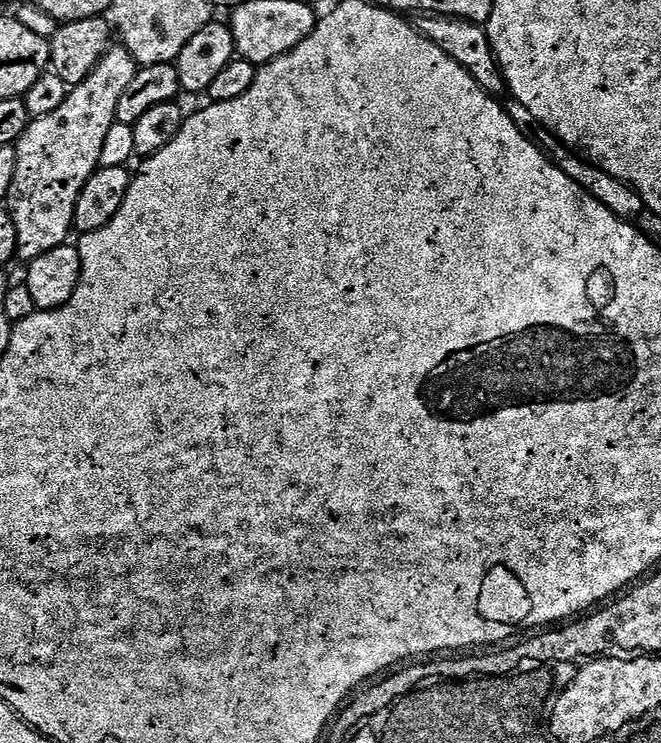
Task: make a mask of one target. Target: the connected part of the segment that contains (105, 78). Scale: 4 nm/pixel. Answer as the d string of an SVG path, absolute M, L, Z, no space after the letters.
M123 46L109 48L100 64L81 84L69 91L58 110L37 116L14 147L17 169L6 199L16 227L16 255L27 262L69 243L76 223L78 198L86 182L101 167L106 134L116 124L118 101L134 78L138 65Z

